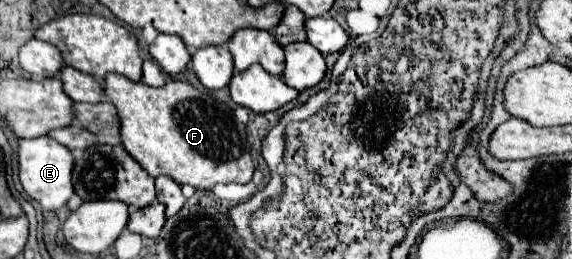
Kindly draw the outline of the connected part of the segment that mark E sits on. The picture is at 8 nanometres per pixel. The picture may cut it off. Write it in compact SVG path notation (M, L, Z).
M40 136L32 140L20 140L20 182L24 190L42 204L46 210L58 210L66 206L70 196L74 194L74 184L72 184L72 168L74 168L74 156L72 152L56 142L50 136Z

